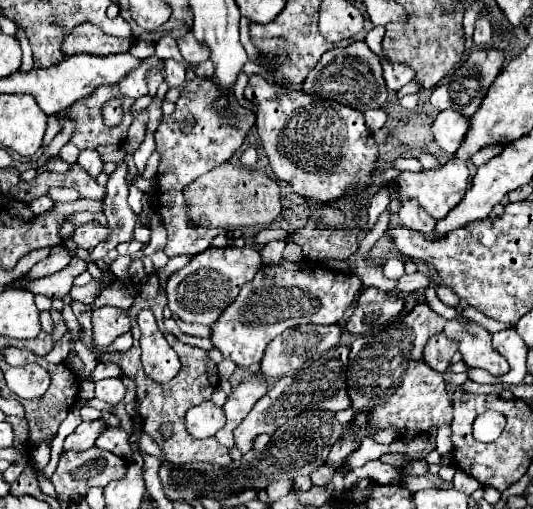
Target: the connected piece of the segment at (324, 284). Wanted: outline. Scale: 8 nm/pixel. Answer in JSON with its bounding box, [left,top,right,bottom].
[211,258,361,366]

